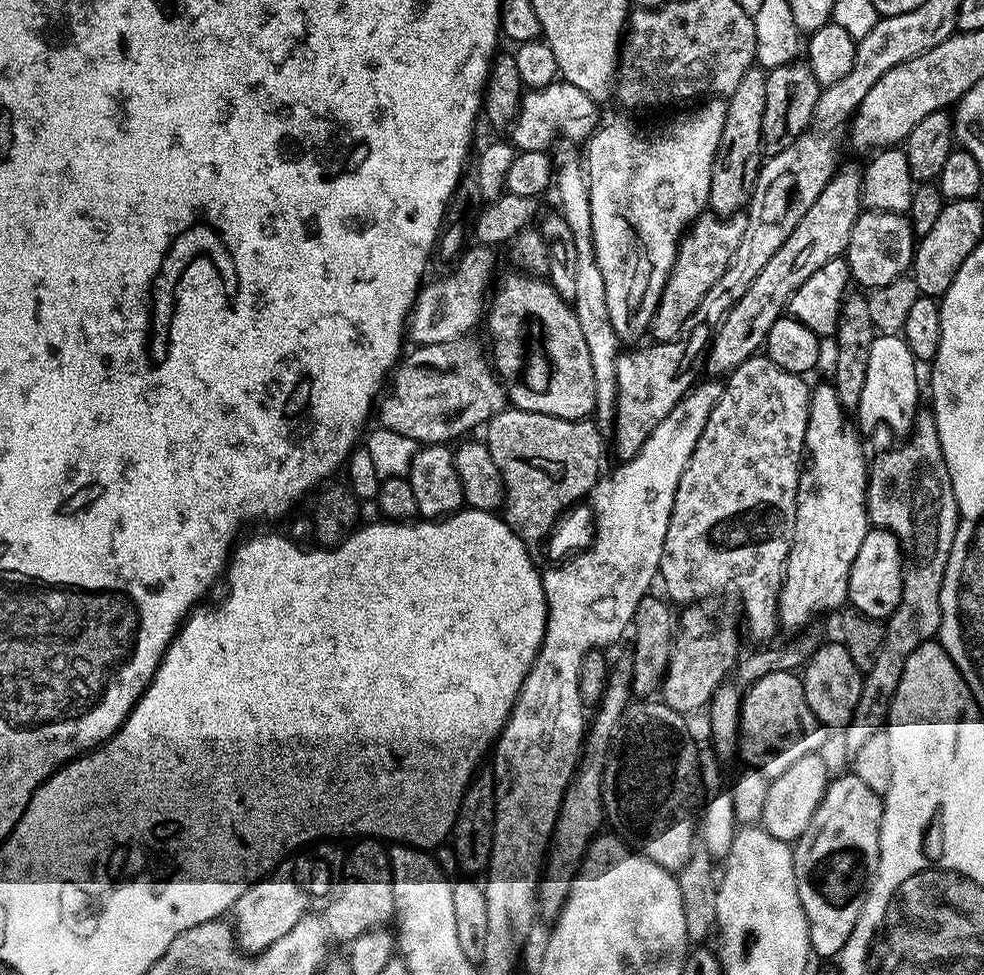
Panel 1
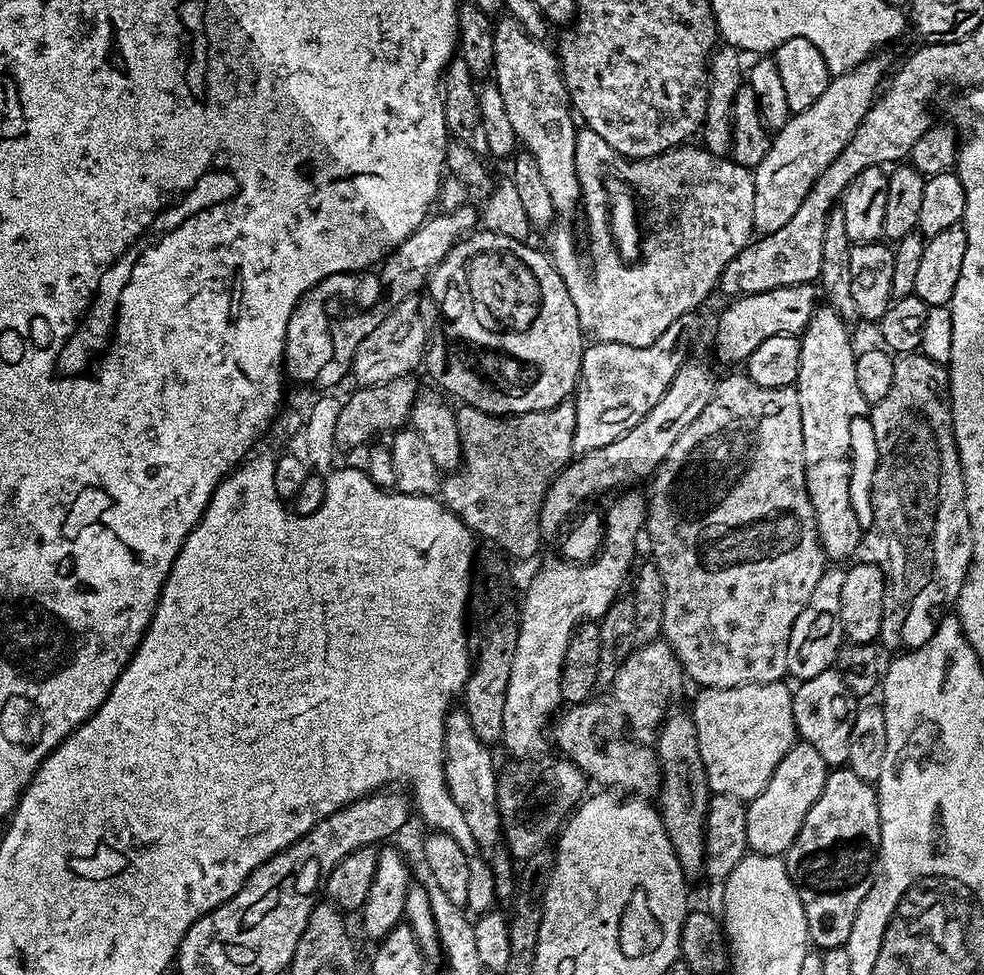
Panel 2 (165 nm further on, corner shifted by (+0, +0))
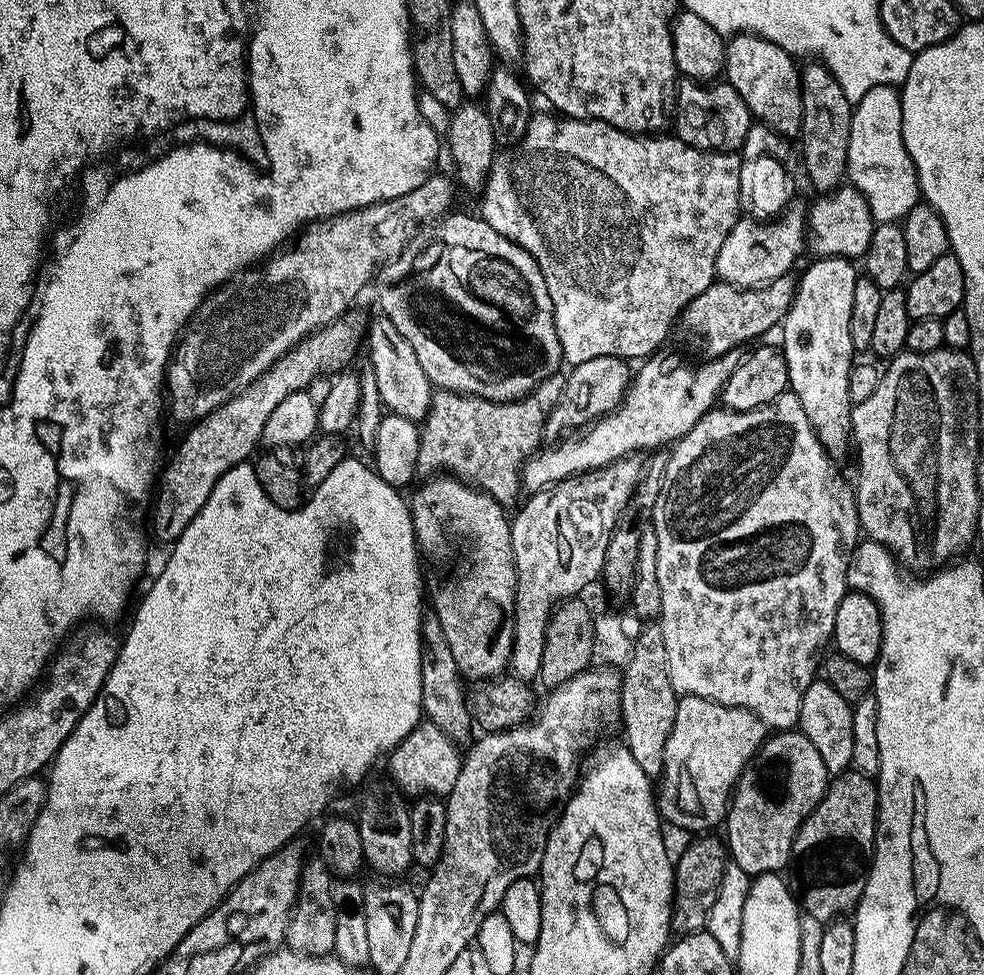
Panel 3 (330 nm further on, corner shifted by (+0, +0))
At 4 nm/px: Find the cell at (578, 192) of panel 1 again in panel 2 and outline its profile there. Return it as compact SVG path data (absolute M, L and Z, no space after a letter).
M510 14L501 15L499 19L495 21L492 34L492 68L496 72L494 82L502 94L506 115L514 125L517 141L531 154L534 162L538 162L538 171L546 181L550 202L554 202L557 213L577 211L581 207L580 179L576 173L578 124L570 107L564 77L560 74L557 53L553 49L551 52L544 40L526 35Z

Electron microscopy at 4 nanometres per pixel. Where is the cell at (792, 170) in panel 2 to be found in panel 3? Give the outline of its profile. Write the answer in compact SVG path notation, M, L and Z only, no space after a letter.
M799 202L793 203L767 222L741 218L726 234L722 250L718 250L717 277L736 288L763 288L765 284L793 271L791 268L795 266L804 244L806 248L806 208Z

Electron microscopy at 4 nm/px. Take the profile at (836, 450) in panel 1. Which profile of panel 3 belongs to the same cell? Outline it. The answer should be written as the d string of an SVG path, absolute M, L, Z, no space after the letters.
M822 256L813 259L813 264L801 274L796 284L796 297L784 315L784 344L782 351L788 367L788 386L802 402L802 410L806 410L806 418L810 418L810 426L816 431L816 437L828 451L829 456L841 458L850 452L852 434L852 395L850 394L850 374L854 363L854 349L850 338L850 306L854 306L854 286L858 279L858 268L847 256Z

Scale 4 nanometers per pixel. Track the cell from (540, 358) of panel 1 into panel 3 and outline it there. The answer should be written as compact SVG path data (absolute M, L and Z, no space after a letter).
M451 214L409 240L402 255L379 269L374 280L383 315L410 342L426 378L445 392L466 392L487 400L518 400L538 382L561 371L564 355L554 326L554 306L538 262L522 246L498 234L479 215Z

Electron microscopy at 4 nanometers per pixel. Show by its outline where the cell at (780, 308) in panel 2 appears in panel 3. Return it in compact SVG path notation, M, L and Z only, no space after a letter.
M664 350L653 352L639 365L641 368L637 372L635 369L624 401L615 412L607 412L599 420L595 420L583 434L569 435L525 460L520 470L523 491L528 494L541 492L551 484L557 484L583 472L598 470L624 456L644 454L647 448L660 450L675 444L707 412L712 411L721 399L724 384L730 378L730 374L734 374L741 359L741 353L733 350L721 356L705 359L705 364L691 368L688 364L668 360Z

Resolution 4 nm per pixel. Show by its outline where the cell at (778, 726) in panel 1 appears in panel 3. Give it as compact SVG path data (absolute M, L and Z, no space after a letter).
M701 696L679 697L676 701L674 726L670 730L670 738L666 738L664 770L658 777L656 807L661 817L667 823L669 820L676 828L696 832L692 834L704 834L712 830L715 824L723 825L732 799L732 789L765 739L766 726L750 710L722 706Z

